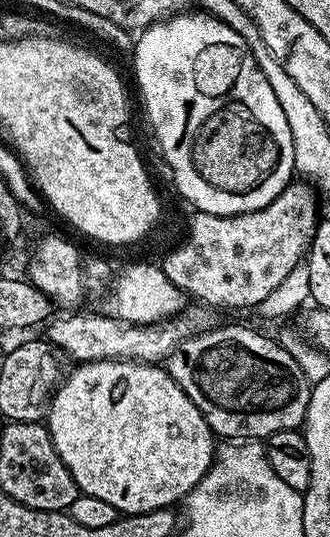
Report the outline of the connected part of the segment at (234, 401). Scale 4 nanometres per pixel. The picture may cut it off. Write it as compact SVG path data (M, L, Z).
M214 327L183 339L166 360L169 377L198 405L213 436L224 441L263 441L279 431L297 430L308 412L312 384L294 357L280 341L260 331Z

